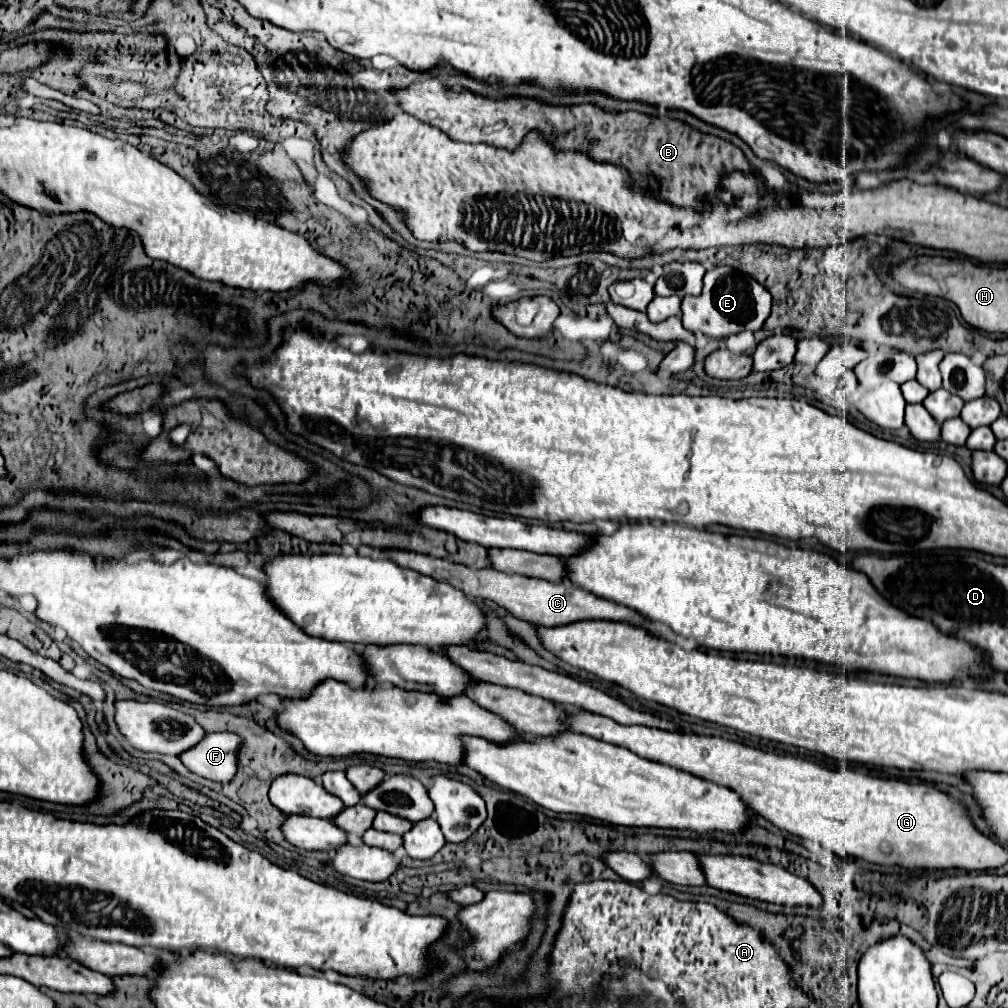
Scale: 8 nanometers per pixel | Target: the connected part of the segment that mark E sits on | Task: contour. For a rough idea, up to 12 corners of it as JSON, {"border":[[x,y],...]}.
{"border":[[716,266],[702,296],[682,300],[690,332],[760,330],[772,296],[748,274]]}

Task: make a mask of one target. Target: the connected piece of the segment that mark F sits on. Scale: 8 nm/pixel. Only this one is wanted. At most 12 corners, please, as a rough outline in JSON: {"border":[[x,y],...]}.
{"border":[[206,734],[182,764],[198,776],[230,782],[240,738]]}

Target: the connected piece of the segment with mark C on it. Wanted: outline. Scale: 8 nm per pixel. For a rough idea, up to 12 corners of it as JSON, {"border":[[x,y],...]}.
{"border":[[410,550],[398,566],[542,626],[648,622],[570,582],[472,570]]}

